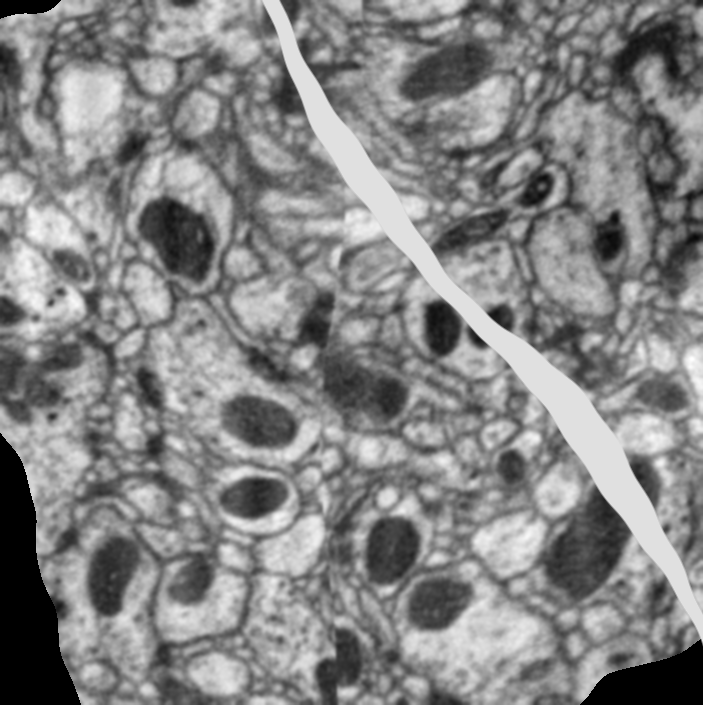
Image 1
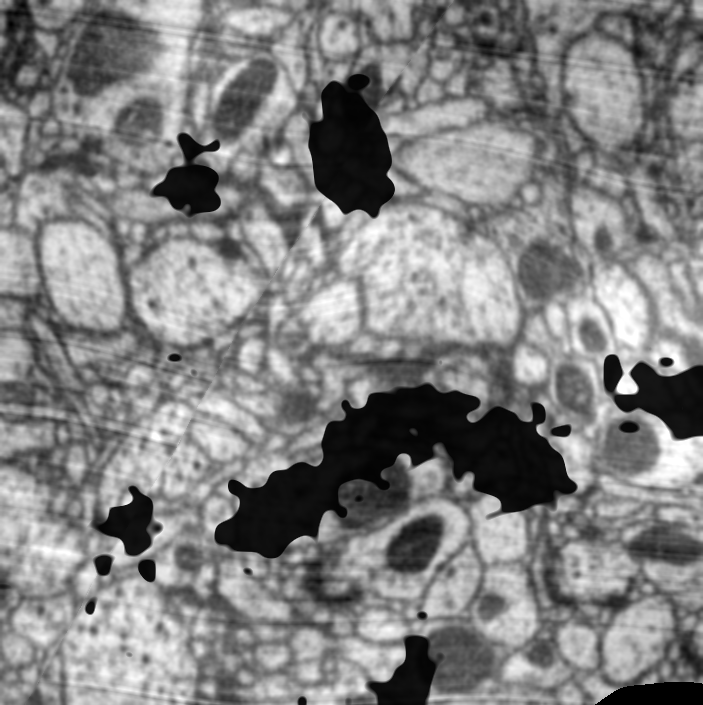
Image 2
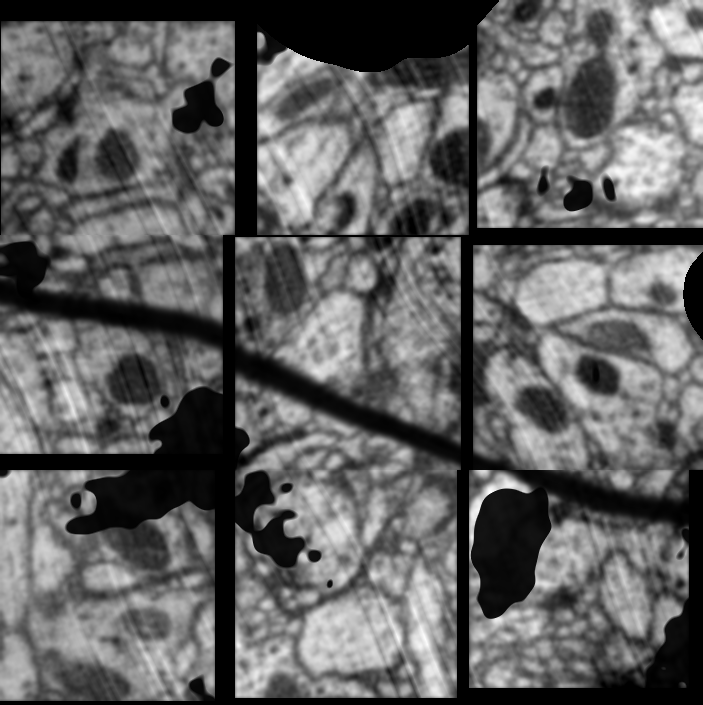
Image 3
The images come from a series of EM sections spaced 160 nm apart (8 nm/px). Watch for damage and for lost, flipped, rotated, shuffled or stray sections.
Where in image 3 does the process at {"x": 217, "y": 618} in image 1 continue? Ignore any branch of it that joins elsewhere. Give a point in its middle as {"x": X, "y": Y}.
{"x": 672, "y": 280}

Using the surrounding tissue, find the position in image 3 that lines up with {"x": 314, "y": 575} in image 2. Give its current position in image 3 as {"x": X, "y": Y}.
{"x": 631, "y": 465}

